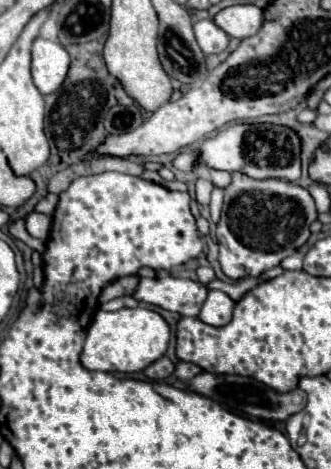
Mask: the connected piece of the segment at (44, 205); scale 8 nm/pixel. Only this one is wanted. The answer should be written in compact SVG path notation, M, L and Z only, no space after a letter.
M47 194L43 200L39 200L39 202L37 202L35 212L41 212L41 214L51 216L51 214L53 214L53 210L55 210L55 206L57 206L57 194Z

